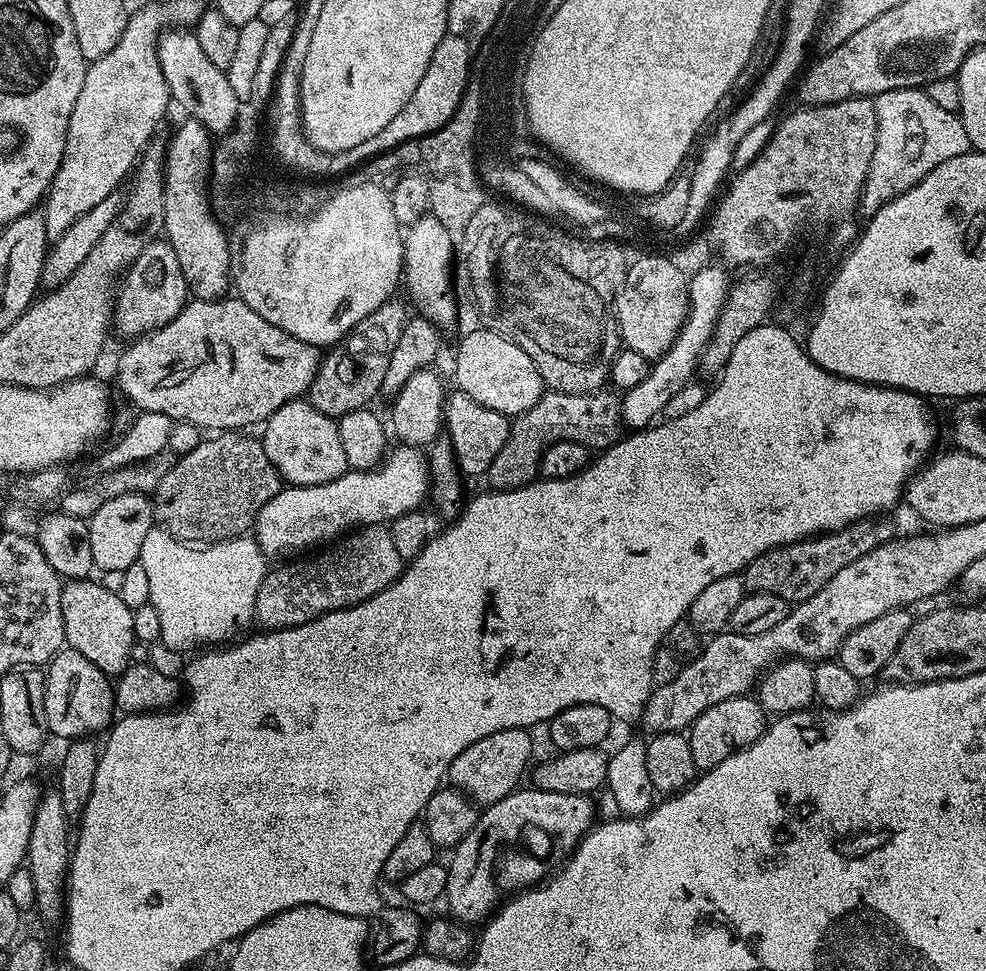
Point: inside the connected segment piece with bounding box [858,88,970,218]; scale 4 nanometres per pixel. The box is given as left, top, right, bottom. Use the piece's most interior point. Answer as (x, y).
(914, 136)

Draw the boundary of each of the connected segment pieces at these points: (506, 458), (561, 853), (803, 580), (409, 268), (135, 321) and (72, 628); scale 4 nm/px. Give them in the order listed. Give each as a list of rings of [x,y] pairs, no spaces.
[[[597,390],[582,394],[545,391],[544,395],[509,423],[506,446],[498,450],[498,458],[488,467],[486,480],[493,489],[521,488],[537,479],[542,454],[554,442],[569,440],[589,450],[603,450],[616,443],[622,435],[621,397],[615,391]]]
[[[521,786],[506,798],[487,805],[477,815],[474,826],[462,842],[451,849],[452,861],[447,861],[448,881],[444,887],[443,899],[448,900],[451,919],[465,925],[479,925],[487,921],[494,909],[501,903],[500,888],[520,890],[533,882],[540,882],[549,875],[548,864],[559,865],[579,844],[589,828],[593,827],[592,804],[587,795],[569,790],[566,794],[544,792],[541,788]]]
[[[888,518],[856,520],[836,532],[809,536],[806,540],[795,540],[793,544],[783,544],[781,548],[770,550],[754,558],[754,562],[750,562],[744,569],[744,587],[753,593],[768,593],[789,602],[818,594],[818,590],[822,590],[822,586],[826,586],[826,582],[830,582],[838,570],[846,570],[850,562],[858,562],[862,554],[870,553],[870,550],[888,543],[897,535],[895,522],[884,519]]]
[[[425,214],[407,225],[404,237],[404,270],[402,284],[408,287],[408,296],[416,303],[415,311],[435,324],[441,330],[447,330],[456,320],[456,300],[452,297],[452,256],[454,249],[445,227],[438,218]]]
[[[167,242],[147,244],[138,258],[128,267],[116,290],[114,328],[127,338],[139,338],[169,324],[190,299],[188,283],[178,266],[178,254]]]
[[[94,578],[69,580],[61,587],[61,594],[65,645],[89,659],[109,677],[123,673],[131,663],[130,656],[136,647],[134,610],[126,606],[120,594],[107,590]]]

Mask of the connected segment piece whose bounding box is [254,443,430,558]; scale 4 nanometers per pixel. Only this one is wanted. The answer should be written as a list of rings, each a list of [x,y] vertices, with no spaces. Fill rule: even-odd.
[[[397,443],[395,447],[385,451],[384,459],[375,468],[349,470],[343,472],[338,478],[334,478],[334,482],[322,482],[318,486],[281,487],[280,492],[274,494],[274,498],[270,498],[270,502],[266,502],[266,506],[262,506],[262,510],[258,510],[256,515],[254,539],[263,550],[265,557],[296,558],[309,550],[319,549],[321,546],[343,537],[349,530],[359,530],[365,526],[384,526],[397,520],[402,514],[417,511],[423,500],[425,503],[430,492],[428,461],[421,449],[411,448],[409,444],[401,443]]]

